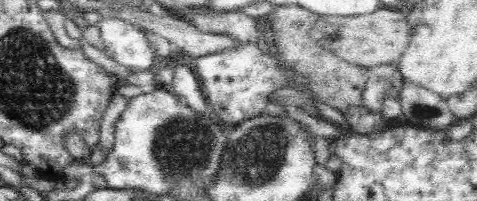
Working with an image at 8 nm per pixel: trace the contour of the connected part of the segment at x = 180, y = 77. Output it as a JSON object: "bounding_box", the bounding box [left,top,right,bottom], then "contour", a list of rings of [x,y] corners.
{"bounding_box":[172,65,208,111],"contour":[[[187,65],[174,68],[172,91],[195,111],[208,111],[206,99],[199,88],[199,81],[195,73]]]}

